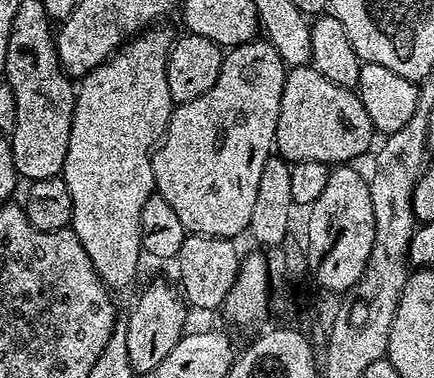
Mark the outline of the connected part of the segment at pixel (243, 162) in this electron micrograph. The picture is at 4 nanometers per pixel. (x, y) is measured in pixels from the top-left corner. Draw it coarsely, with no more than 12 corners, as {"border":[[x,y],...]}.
{"border":[[233,45],[152,154],[185,234],[247,230],[285,72]]}

